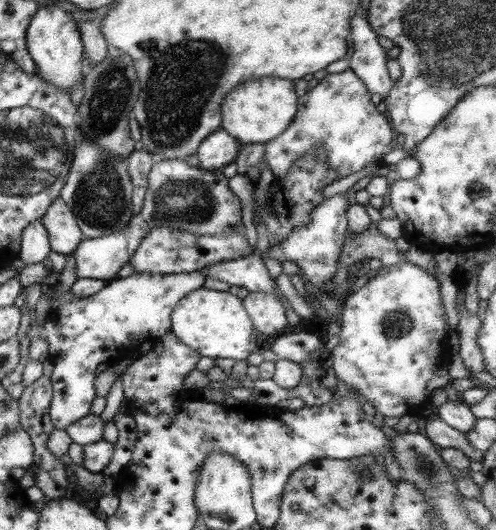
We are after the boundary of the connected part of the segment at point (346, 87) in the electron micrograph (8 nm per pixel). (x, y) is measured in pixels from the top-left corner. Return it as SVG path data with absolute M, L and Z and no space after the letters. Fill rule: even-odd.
M350 69L334 74L326 73L316 86L298 97L296 106L294 118L286 130L278 137L263 144L265 149L263 160L268 165L274 182L276 179L284 179L290 166L312 148L325 150L329 169L334 170L338 178L342 178L362 170L370 163L382 166L384 155L395 147L395 133L391 130L390 124L382 113L378 113L376 107L370 102L370 93L366 90L364 83Z

